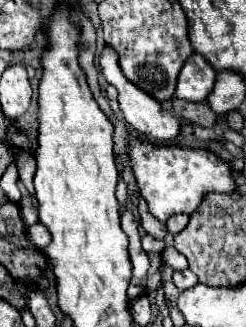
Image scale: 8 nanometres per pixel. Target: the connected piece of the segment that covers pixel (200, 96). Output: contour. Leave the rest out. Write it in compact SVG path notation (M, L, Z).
M193 53L179 73L175 97L187 101L205 101L209 91L213 89L215 75L215 69L203 57L199 53Z

